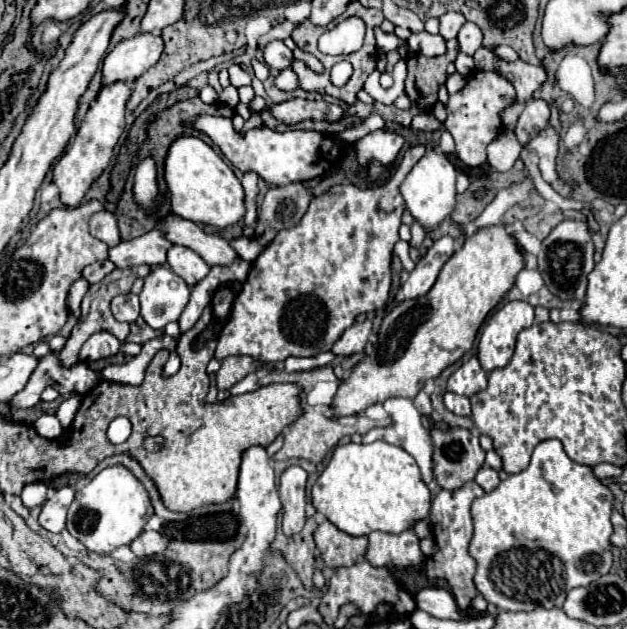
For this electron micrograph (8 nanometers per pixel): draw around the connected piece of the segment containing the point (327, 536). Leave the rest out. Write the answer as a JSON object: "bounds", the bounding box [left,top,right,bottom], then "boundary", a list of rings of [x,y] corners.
{"bounds":[314,521,368,569],"boundary":[[[324,521],[314,531],[314,541],[322,559],[328,567],[336,569],[342,565],[354,565],[358,559],[364,557],[368,547],[368,537],[352,537],[330,521]]]}

